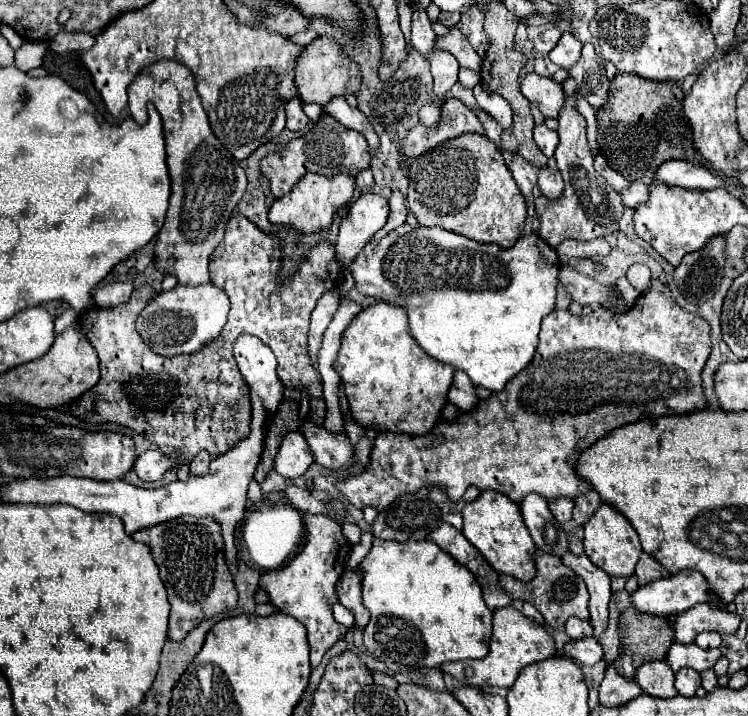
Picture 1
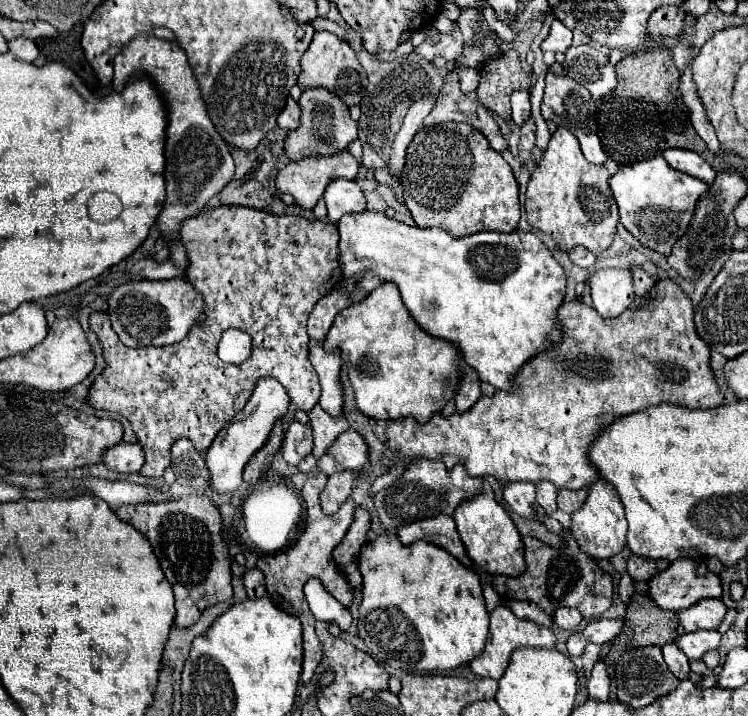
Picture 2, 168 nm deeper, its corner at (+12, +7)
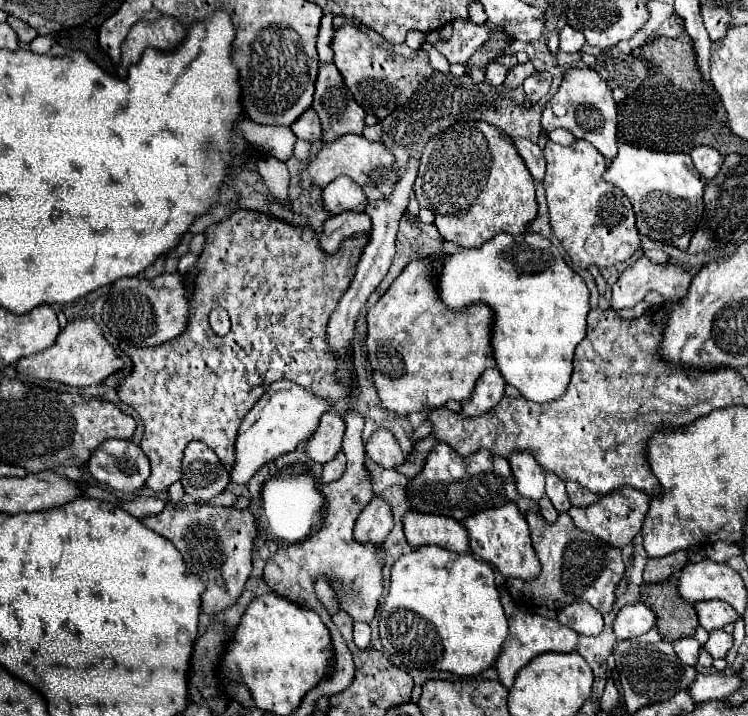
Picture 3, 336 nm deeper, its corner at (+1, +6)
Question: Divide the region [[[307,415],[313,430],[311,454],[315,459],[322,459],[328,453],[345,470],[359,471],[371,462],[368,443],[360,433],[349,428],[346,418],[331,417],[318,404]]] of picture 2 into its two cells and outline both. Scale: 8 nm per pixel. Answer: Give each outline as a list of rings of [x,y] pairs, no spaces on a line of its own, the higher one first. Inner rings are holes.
[[[318,404],[307,415],[310,417],[310,426],[314,436],[314,446],[311,454],[317,460],[322,459],[337,437],[348,430],[348,421],[343,416],[342,418],[331,417]]]
[[[348,428],[327,451],[345,470],[361,470],[371,462],[368,443],[360,433]]]

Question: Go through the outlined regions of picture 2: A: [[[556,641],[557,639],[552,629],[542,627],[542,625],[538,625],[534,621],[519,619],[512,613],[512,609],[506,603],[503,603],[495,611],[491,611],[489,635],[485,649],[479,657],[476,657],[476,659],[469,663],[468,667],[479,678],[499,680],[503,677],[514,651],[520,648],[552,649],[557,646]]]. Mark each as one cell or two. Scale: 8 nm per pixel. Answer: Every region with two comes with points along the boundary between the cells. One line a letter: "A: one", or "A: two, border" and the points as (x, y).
A: one

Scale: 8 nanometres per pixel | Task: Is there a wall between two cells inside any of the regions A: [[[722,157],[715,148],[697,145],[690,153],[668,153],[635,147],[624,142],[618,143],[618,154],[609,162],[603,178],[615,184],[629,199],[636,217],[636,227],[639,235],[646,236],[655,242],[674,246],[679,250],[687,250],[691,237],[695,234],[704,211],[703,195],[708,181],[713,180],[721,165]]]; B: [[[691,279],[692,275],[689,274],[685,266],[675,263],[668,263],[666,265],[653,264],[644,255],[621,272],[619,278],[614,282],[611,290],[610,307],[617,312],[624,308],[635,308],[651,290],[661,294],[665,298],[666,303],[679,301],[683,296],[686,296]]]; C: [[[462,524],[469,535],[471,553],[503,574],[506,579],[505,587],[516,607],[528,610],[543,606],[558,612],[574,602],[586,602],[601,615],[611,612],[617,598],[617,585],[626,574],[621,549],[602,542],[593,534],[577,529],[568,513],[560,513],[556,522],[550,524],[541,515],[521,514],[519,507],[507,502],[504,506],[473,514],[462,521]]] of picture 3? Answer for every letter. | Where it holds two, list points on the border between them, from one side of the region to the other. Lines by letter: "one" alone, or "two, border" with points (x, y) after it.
A: two, border (690, 153), (689, 157), (692, 165), (708, 180)
B: one
C: two, border (525, 515), (531, 544), (539, 563), (539, 573), (530, 579), (505, 578)

